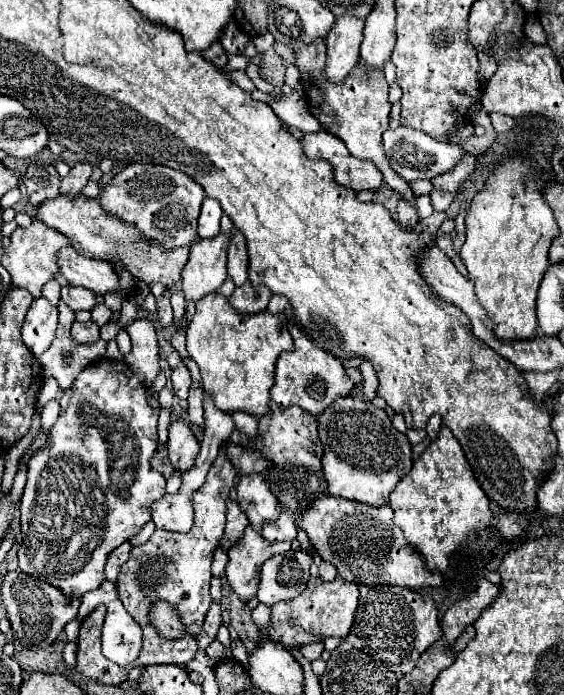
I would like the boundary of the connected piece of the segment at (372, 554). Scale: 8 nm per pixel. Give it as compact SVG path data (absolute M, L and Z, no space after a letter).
M320 495L302 511L300 527L308 533L316 553L324 561L332 563L338 575L346 581L366 585L400 585L410 589L436 587L442 583L442 577L434 577L424 567L422 555L418 555L418 551L406 543L402 531L392 521L390 505L370 507L350 503L334 495Z

